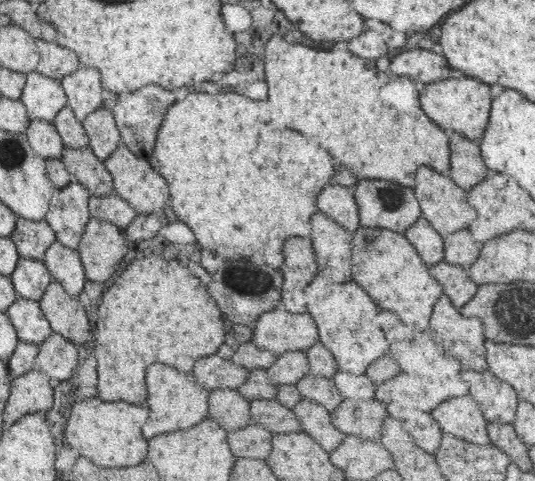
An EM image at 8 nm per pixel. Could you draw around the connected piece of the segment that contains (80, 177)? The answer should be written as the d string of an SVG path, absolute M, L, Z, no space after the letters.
M65 146L61 160L72 178L81 183L90 194L97 197L115 194L111 173L107 171L105 163L93 153L90 146L87 148Z

